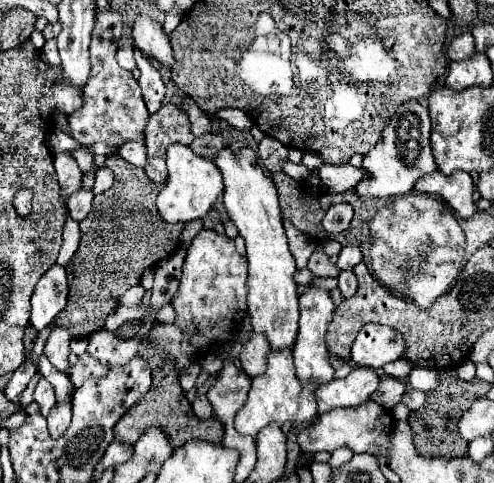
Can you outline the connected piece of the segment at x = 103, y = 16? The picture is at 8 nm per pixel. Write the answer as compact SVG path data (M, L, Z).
M96 8L96 22L92 28L92 42L90 42L92 72L88 84L82 90L84 104L68 118L72 138L88 148L94 146L96 142L106 142L112 150L118 150L126 142L144 138L144 128L150 114L144 106L140 86L132 78L132 74L120 68L116 62L116 50L118 50L118 40L122 38L122 28L124 28L124 18L120 12L112 8L104 10Z

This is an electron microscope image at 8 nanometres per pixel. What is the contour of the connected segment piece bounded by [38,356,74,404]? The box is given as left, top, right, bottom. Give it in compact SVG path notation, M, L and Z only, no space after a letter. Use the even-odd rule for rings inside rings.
M40 356L40 362L38 362L38 372L54 386L56 390L56 398L58 398L58 404L64 404L64 402L70 402L72 400L72 392L74 392L74 386L68 378L68 374L64 372L58 372L54 366L50 366L50 362Z

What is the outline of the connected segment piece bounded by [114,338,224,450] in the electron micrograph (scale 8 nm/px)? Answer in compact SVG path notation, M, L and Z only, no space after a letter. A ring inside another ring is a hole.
M148 338L142 340L138 344L138 354L142 358L148 360L150 368L152 368L152 388L150 392L136 404L132 406L126 416L122 416L116 426L114 426L114 440L118 440L120 444L124 446L134 446L138 442L138 438L152 426L160 428L168 440L170 440L170 446L176 450L178 446L184 446L186 442L190 440L206 440L206 442L214 442L214 444L220 444L222 440L222 434L224 434L224 428L222 424L216 420L216 418L210 418L210 420L198 420L192 412L192 406L190 402L186 400L182 388L180 388L180 382L178 382L178 370L174 368L174 360L170 360L168 354L164 354L164 350L156 344L152 344Z

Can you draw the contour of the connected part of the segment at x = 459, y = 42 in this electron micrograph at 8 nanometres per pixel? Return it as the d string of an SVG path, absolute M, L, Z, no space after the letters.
M470 30L464 32L462 36L454 38L452 44L450 44L450 48L448 48L450 60L466 60L466 58L470 58L474 52L476 52L476 50L474 50L474 36L472 36Z

